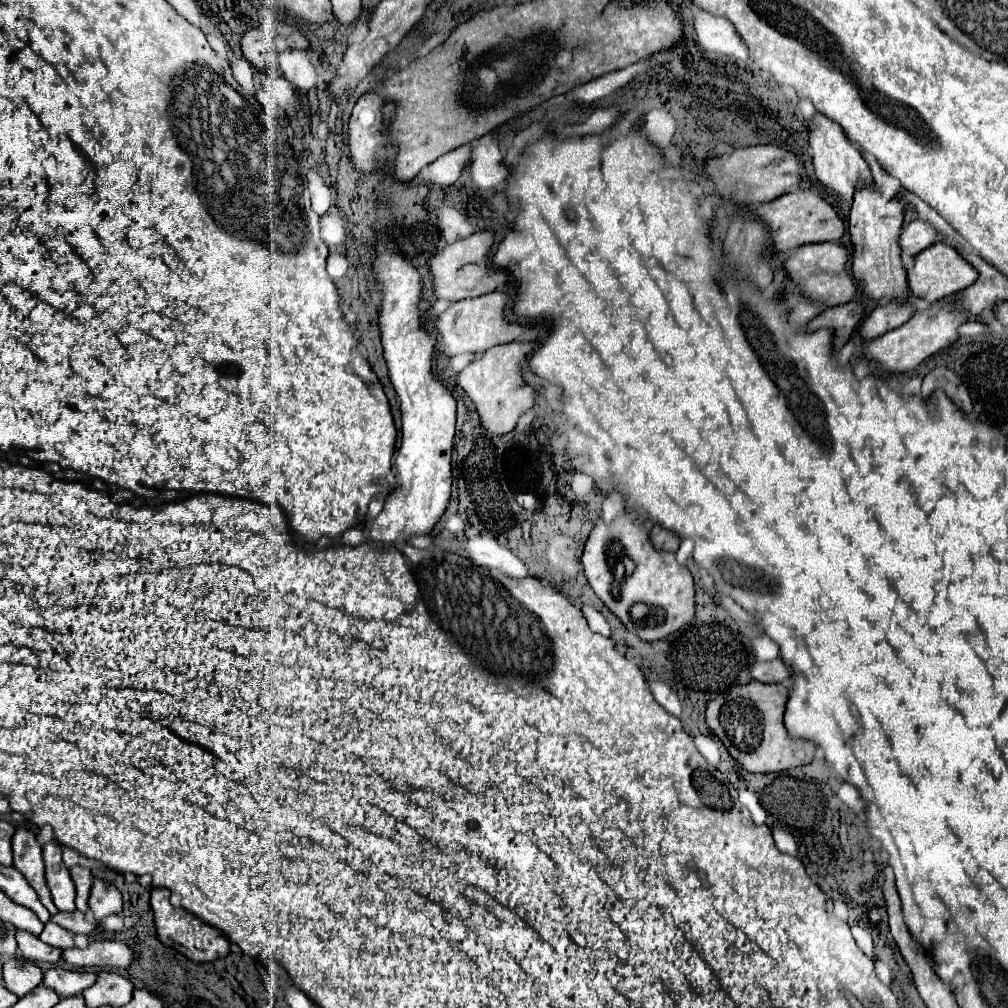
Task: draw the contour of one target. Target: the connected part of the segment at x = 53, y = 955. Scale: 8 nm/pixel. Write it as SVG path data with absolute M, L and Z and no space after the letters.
M17 930L15 932L15 940L17 940L17 946L21 950L21 956L25 960L31 960L31 962L59 962L61 958L61 950L59 948L53 948L45 942L41 942L37 936L25 932L25 930Z

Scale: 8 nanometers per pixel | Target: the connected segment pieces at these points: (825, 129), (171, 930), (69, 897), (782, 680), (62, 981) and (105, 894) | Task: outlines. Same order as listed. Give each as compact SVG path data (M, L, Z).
M817 114L817 124L811 126L811 130L809 130L809 144L811 144L811 150L813 150L813 166L815 166L817 180L825 188L829 188L839 200L843 200L851 206L853 192L855 192L855 186L857 186L859 178L863 180L863 184L873 184L873 176L869 172L867 162L863 160L857 146L847 140L845 132L841 132L839 124L835 124L829 118Z
M153 888L151 890L151 908L155 914L155 926L157 926L159 940L165 942L165 946L179 948L181 952L187 954L187 958L191 958L195 962L211 962L211 960L227 956L229 944L231 944L227 940L227 936L221 930L199 920L195 914L187 912L183 906L177 906L177 908L171 906L169 896L171 896L171 892L167 888Z
M47 842L43 844L43 860L45 860L45 878L51 890L53 902L63 912L75 910L75 884L69 876L67 866L61 860L61 844Z
M775 658L769 662L755 662L751 666L751 676L759 682L753 680L745 686L737 686L729 694L707 704L707 726L721 738L729 754L749 772L779 772L809 764L817 746L809 740L791 738L783 726L785 704L789 698L789 688L783 684L791 684L791 668L781 658Z
M51 968L45 972L43 986L55 990L61 998L81 994L85 988L89 988L97 980L97 974L93 972L77 972L77 970L63 970L63 968Z
M95 878L91 886L89 908L95 914L95 920L103 920L109 914L121 912L121 892L107 880Z

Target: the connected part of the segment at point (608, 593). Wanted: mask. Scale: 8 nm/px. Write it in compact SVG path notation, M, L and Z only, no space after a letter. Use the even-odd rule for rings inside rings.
M627 512L615 518L611 524L597 520L585 544L581 564L593 592L625 624L625 628L637 634L641 640L661 640L681 630L695 616L695 586L689 568L681 566L675 560L673 552L657 550L649 540L649 528L643 522L631 518ZM613 540L617 540L623 546L625 554L637 564L635 572L623 580L617 596L613 594L613 570L607 564L607 546Z

